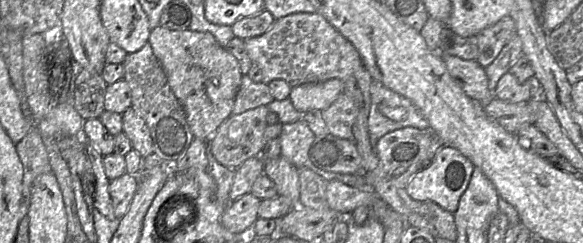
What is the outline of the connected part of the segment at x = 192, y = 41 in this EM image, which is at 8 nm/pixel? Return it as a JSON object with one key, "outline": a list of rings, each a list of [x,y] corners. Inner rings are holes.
{"outline":[[[158,26],[151,29],[148,43],[167,75],[171,90],[184,109],[194,137],[209,140],[232,115],[242,79],[237,58],[209,32]]]}

